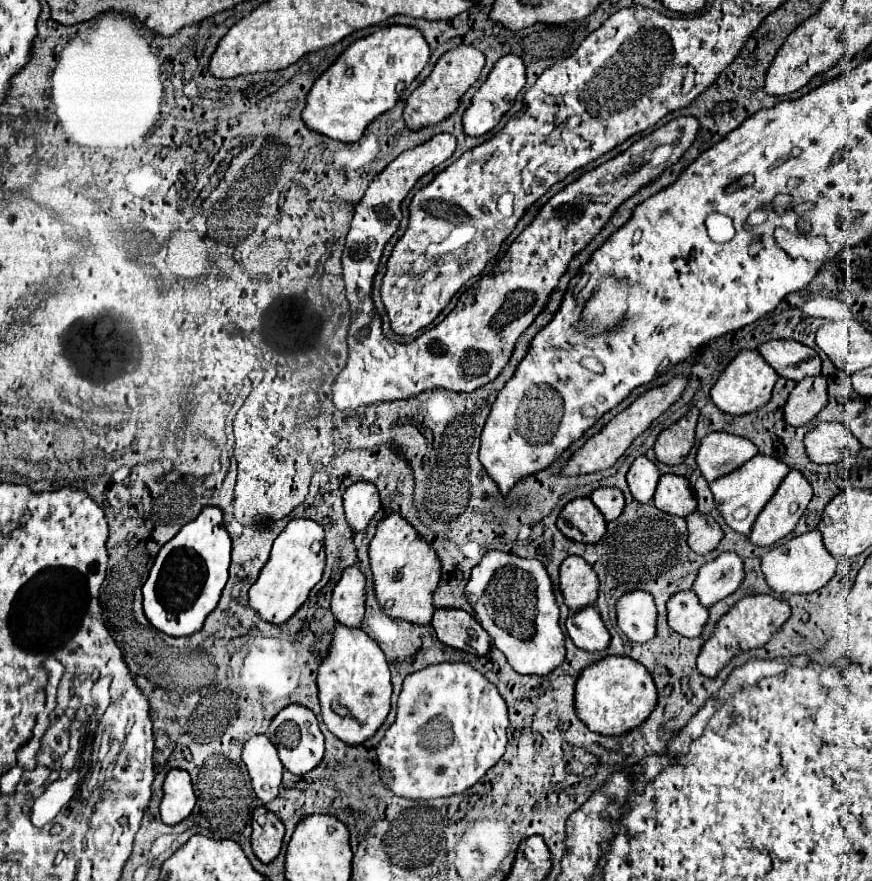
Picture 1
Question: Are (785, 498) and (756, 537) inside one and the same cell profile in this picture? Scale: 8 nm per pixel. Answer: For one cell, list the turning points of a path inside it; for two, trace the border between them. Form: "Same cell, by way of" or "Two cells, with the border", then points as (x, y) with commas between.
Same cell, by way of (772, 536)

